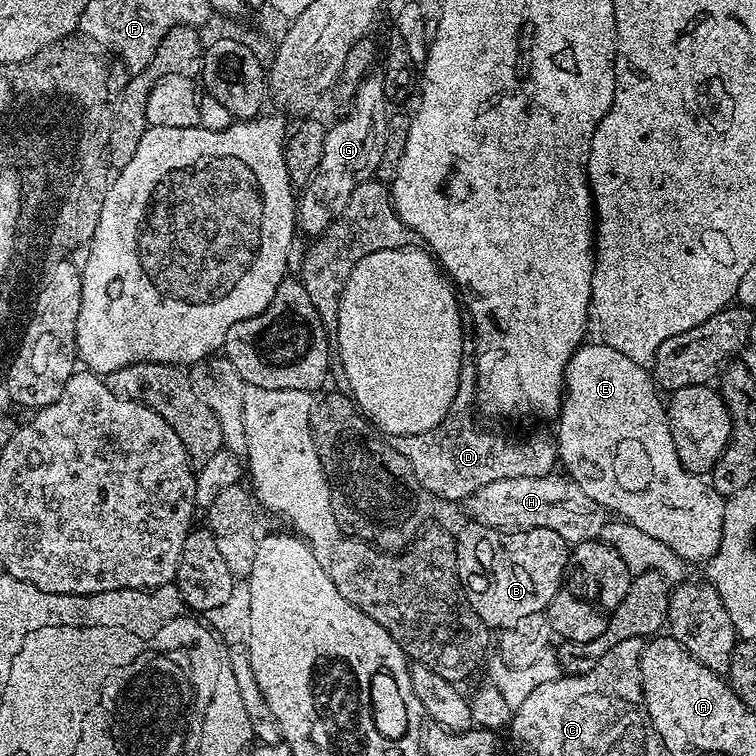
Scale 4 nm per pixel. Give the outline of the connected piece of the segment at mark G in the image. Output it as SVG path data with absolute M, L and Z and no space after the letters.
M368 76L357 87L350 111L337 119L334 126L327 127L326 142L322 146L322 162L318 162L315 174L303 185L298 196L296 222L299 231L305 232L308 238L321 236L326 226L334 223L342 210L346 210L350 194L354 194L362 182L375 177L376 167L380 165L385 153L380 144L389 143L386 107L388 101L385 98L383 79Z

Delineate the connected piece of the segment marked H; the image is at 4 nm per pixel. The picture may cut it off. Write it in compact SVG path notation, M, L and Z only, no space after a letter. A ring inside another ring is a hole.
M553 474L542 478L506 478L502 482L489 482L482 486L480 490L474 490L466 501L466 507L473 521L482 526L486 526L493 532L525 532L526 530L554 530L562 534L569 546L581 544L587 540L598 540L604 533L610 519L609 513L604 511L604 507L590 498L566 474Z

